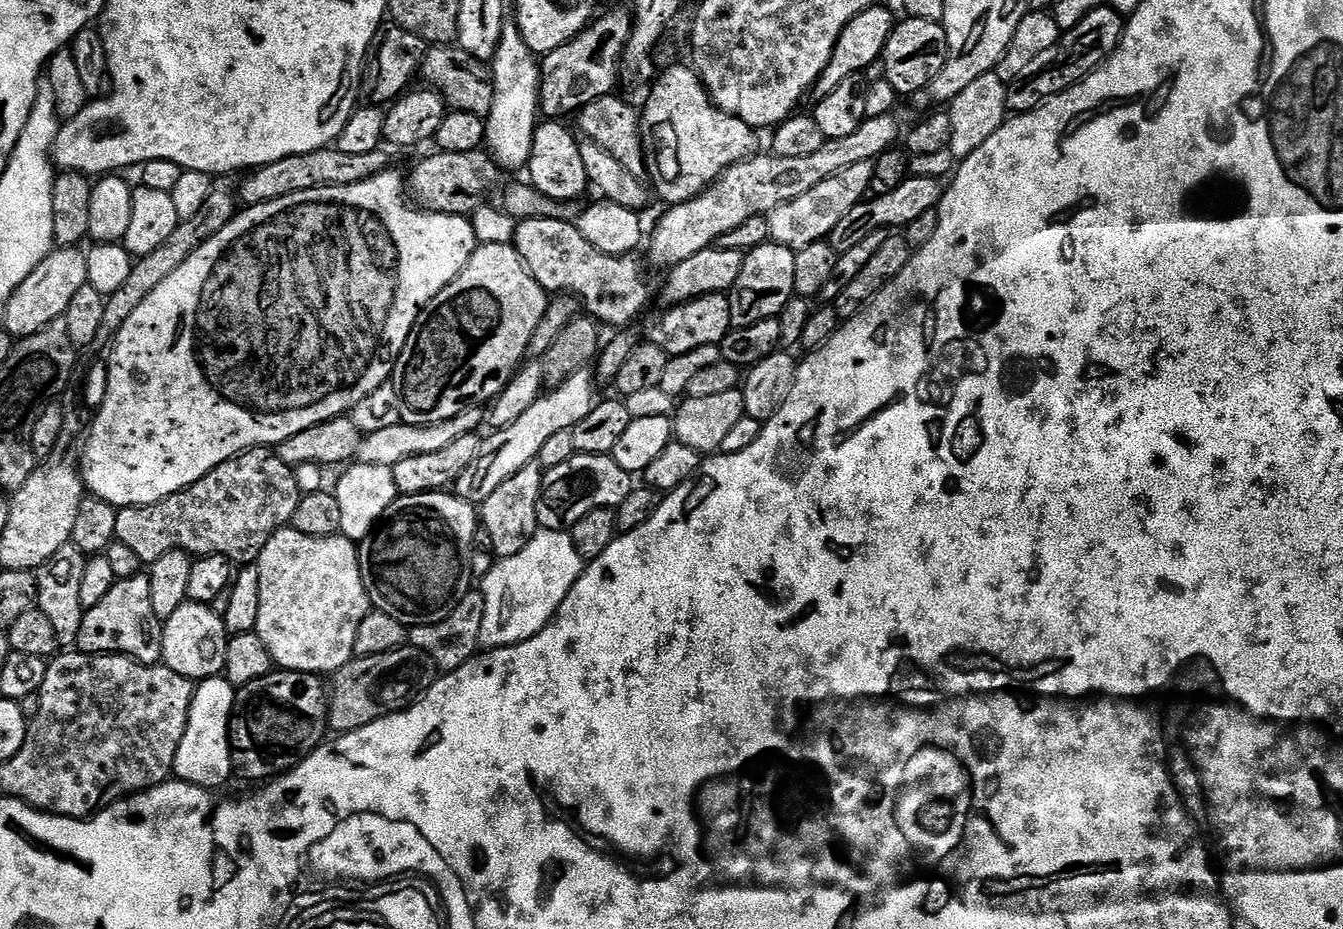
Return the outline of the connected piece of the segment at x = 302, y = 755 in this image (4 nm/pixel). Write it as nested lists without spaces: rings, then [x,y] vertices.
[[[273,670],[262,678],[242,686],[236,693],[232,717],[228,723],[228,747],[232,750],[232,770],[237,777],[264,782],[275,778],[305,760],[319,744],[325,743],[328,728],[328,700],[326,684],[311,672]]]

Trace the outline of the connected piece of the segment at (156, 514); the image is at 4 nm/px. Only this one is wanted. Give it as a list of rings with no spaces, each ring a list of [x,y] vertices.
[[[271,447],[251,448],[248,452],[241,452],[235,460],[222,462],[210,470],[210,474],[178,490],[178,494],[170,494],[170,498],[162,502],[119,509],[116,539],[126,542],[144,566],[152,565],[162,558],[162,554],[170,554],[174,550],[182,550],[193,558],[225,556],[233,565],[248,566],[259,560],[266,542],[270,542],[277,530],[291,525],[301,495],[293,465],[282,462]]]

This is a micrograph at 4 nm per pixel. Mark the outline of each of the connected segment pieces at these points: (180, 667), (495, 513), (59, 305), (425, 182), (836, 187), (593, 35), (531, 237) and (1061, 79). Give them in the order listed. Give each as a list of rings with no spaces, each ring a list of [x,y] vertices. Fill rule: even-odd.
[[[186,602],[170,614],[170,618],[163,621],[164,633],[162,634],[162,663],[164,667],[174,670],[174,674],[182,674],[187,680],[199,682],[208,680],[212,676],[219,676],[224,671],[226,662],[226,646],[230,633],[224,625],[224,618],[217,614],[213,608],[206,604],[193,604]]]
[[[539,463],[522,466],[522,470],[514,474],[514,478],[506,478],[506,482],[502,482],[502,486],[498,486],[498,490],[494,490],[494,494],[490,494],[490,498],[479,505],[478,520],[482,530],[490,538],[493,557],[505,560],[518,554],[518,550],[522,550],[522,546],[526,546],[526,542],[530,542],[532,535],[540,528],[538,494],[542,490],[544,474],[545,469]]]
[[[79,247],[56,248],[30,274],[26,282],[12,291],[8,299],[6,310],[2,314],[3,331],[9,332],[14,338],[33,336],[44,331],[46,325],[55,320],[61,319],[66,314],[66,306],[74,299],[74,294],[82,290],[82,286],[88,284],[87,258]]]
[[[439,150],[433,153],[433,156],[418,161],[412,168],[412,177],[407,177],[406,184],[415,203],[425,212],[471,217],[472,213],[486,204],[488,191],[502,175],[501,169],[484,150],[466,154],[450,154]]]
[[[870,160],[846,166],[846,170],[838,170],[838,174],[826,178],[826,182],[818,182],[814,190],[806,190],[806,194],[769,212],[768,235],[771,243],[799,250],[819,240],[827,241],[834,226],[838,226],[838,222],[842,222],[842,218],[846,218],[846,214],[850,214],[850,210],[854,210],[854,206],[858,206],[869,195],[872,166],[873,161]]]
[[[631,7],[612,8],[601,20],[600,17],[593,19],[592,23],[570,42],[543,53],[539,61],[539,111],[548,118],[568,118],[590,102],[613,95],[617,91],[616,80],[621,79],[620,63],[631,30]]]
[[[521,220],[516,225],[514,247],[524,269],[549,294],[567,294],[582,305],[583,311],[601,325],[613,324],[613,329],[624,330],[631,320],[640,316],[640,264],[635,255],[611,256],[602,254],[582,238],[575,223],[570,220]]]
[[[1109,6],[1090,10],[1090,14],[1086,14],[1086,18],[1078,22],[1078,26],[1063,33],[1060,40],[1054,42],[1054,46],[1050,46],[1050,50],[1034,58],[1034,62],[1030,62],[1030,66],[1026,66],[1026,70],[1022,70],[1018,78],[1007,81],[1007,111],[1019,114],[1034,110],[1051,96],[1065,92],[1066,89],[1076,85],[1079,80],[1086,79],[1120,45],[1125,23],[1125,17]]]

